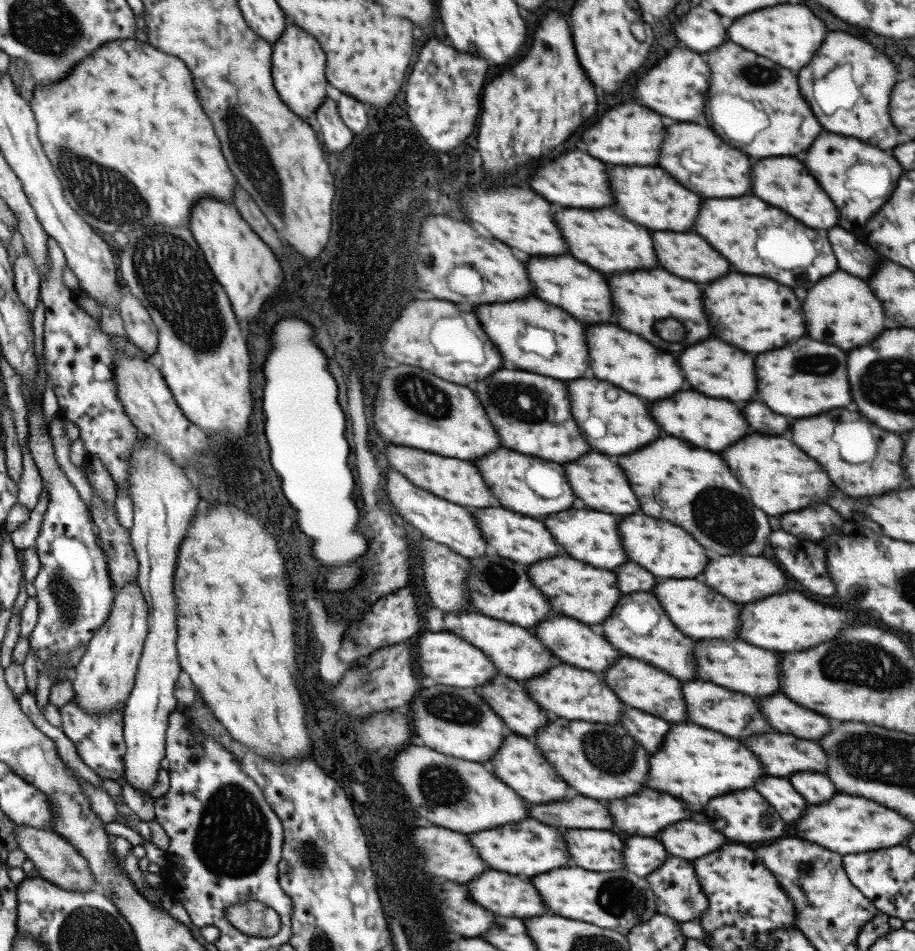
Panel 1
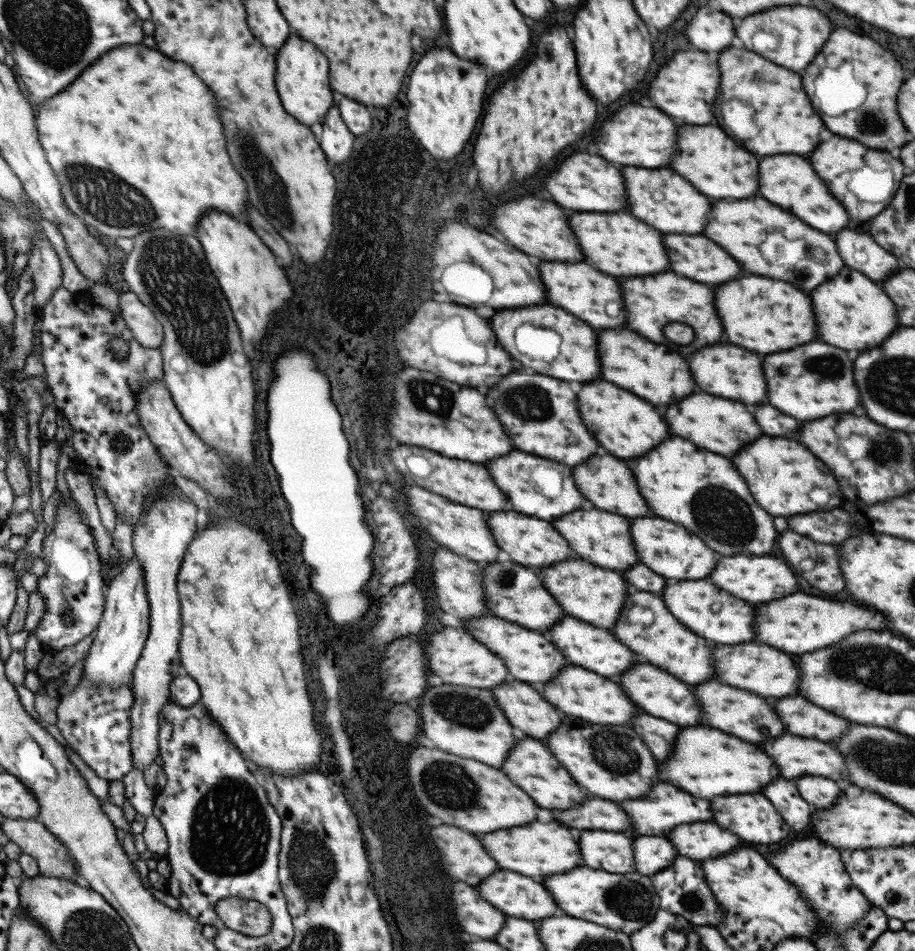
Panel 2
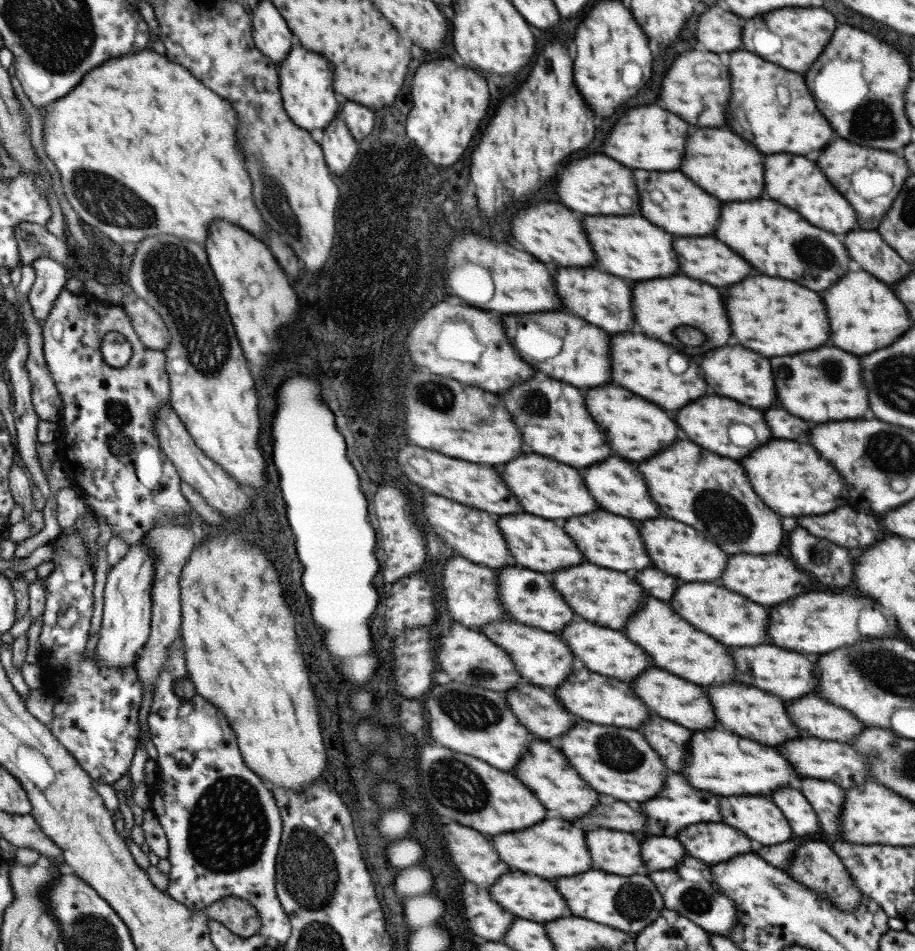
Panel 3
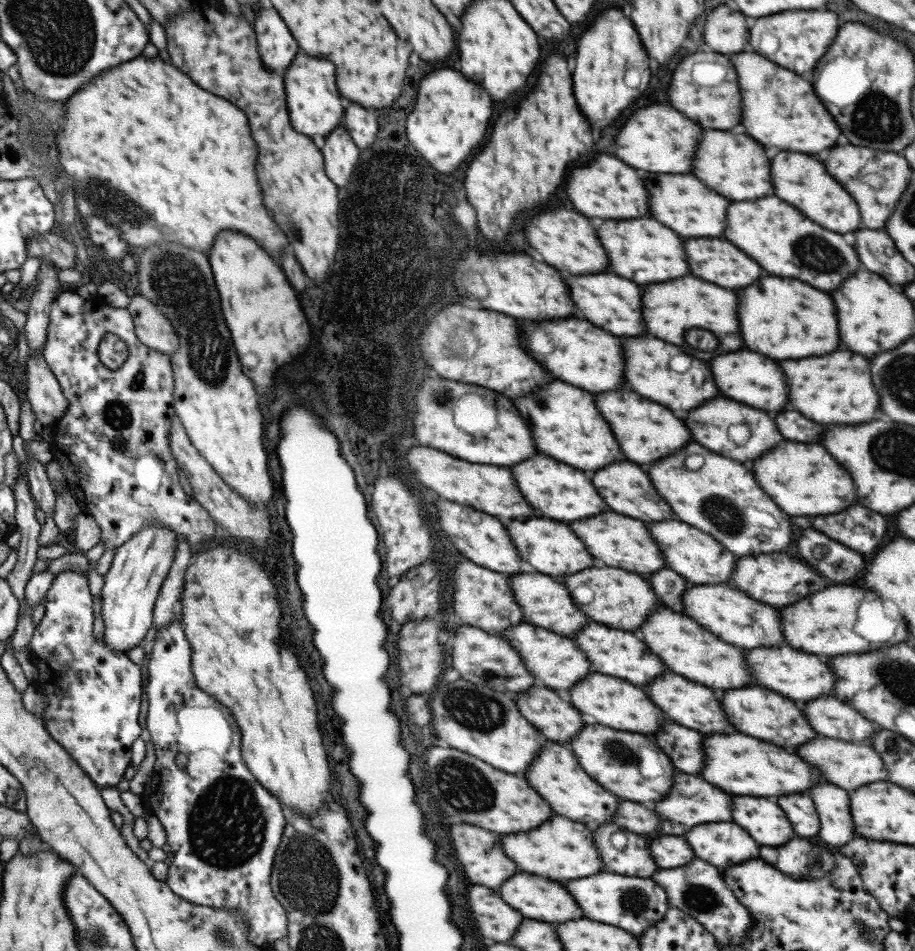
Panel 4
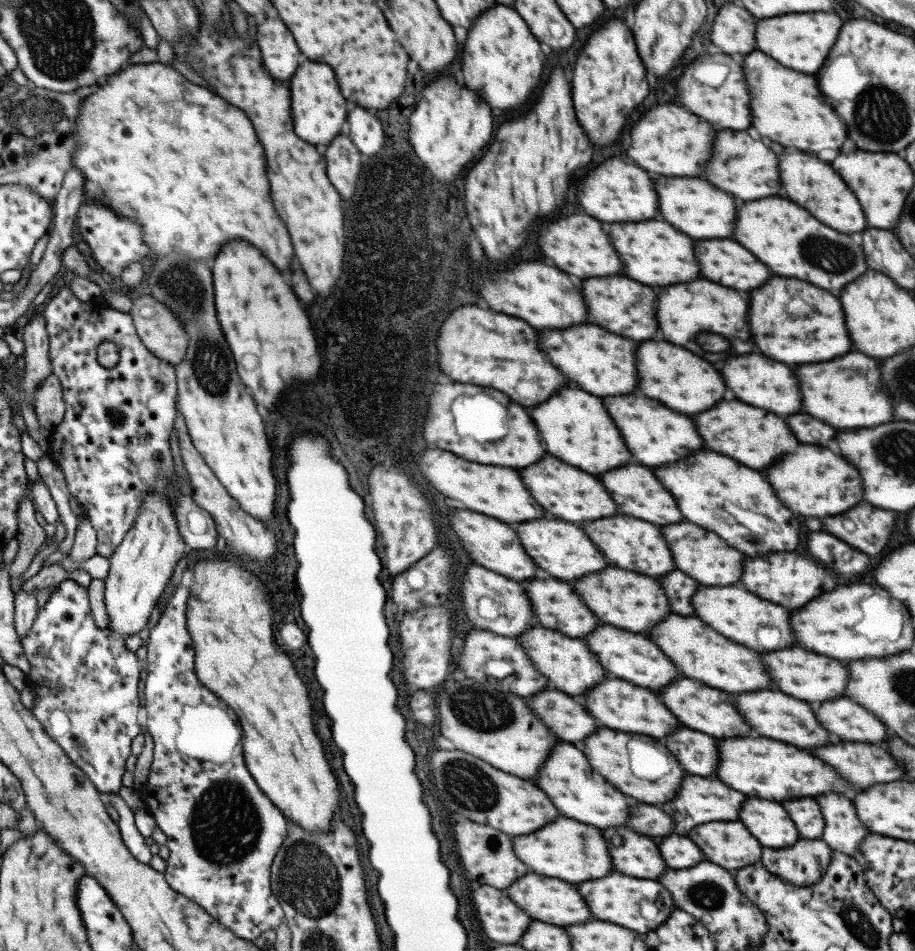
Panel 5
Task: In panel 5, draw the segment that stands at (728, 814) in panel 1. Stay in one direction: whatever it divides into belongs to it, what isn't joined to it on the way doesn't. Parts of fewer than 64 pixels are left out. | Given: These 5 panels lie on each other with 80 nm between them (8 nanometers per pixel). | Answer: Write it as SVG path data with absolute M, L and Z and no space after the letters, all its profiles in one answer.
M747 798L747 802L743 802L743 810L739 810L739 820L763 847L783 848L783 844L791 846L797 840L793 822L777 802Z

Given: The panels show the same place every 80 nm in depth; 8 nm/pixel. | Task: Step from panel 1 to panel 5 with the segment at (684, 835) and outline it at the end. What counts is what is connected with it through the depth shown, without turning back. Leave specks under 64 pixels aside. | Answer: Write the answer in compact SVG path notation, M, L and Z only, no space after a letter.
M707 822L707 824L691 828L687 838L703 852L705 860L709 860L727 871L739 870L739 868L755 864L761 856L761 846L745 830L745 826L741 822Z

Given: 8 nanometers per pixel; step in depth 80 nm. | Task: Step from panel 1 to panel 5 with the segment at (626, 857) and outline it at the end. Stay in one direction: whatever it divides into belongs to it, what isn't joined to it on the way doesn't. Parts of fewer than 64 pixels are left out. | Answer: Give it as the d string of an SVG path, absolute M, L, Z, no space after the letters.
M667 836L657 846L667 869L686 869L703 860L699 848L683 836Z

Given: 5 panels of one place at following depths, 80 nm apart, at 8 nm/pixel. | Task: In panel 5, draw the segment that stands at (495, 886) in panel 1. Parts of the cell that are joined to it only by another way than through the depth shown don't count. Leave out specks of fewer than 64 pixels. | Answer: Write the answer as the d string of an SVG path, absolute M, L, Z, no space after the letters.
M525 874L517 878L509 888L507 888L509 900L513 900L515 906L519 906L523 912L527 912L533 920L545 922L545 924L555 924L555 926L569 926L577 922L589 920L589 910L583 902L583 898L563 880L557 878L543 878L537 874Z

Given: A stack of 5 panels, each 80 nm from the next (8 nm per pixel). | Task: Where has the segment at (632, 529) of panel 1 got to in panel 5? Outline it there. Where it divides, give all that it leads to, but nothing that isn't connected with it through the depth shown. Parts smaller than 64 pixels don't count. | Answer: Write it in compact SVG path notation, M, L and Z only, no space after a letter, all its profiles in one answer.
M689 522L661 526L661 530L663 530L663 538L667 542L667 548L671 550L671 558L675 560L675 568L681 570L683 574L687 574L689 578L693 578L705 586L727 586L727 584L733 584L739 580L743 554L729 548L715 534L709 534L703 528L693 526Z

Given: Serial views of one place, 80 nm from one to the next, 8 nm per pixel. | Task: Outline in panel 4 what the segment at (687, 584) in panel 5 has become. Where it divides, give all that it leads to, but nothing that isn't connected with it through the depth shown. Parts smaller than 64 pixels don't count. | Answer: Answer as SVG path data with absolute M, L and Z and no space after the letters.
M657 570L647 578L649 586L653 586L655 596L669 606L673 612L681 612L681 592L685 590L687 582L679 578L679 574L669 570Z

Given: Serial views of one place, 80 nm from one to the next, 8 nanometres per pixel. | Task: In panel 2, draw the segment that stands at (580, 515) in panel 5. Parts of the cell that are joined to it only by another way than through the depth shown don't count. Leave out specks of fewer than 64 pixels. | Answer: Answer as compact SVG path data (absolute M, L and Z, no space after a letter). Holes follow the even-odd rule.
M509 452L501 458L489 460L487 470L489 470L489 476L495 482L495 486L507 496L511 510L515 510L515 512L535 516L539 520L549 522L551 518L573 512L585 504L583 496L573 486L569 466L563 466L557 462L545 462L543 458L535 458L535 456L523 454L523 452ZM533 472L535 472L535 480L531 480ZM533 482L545 482L545 488L537 488Z

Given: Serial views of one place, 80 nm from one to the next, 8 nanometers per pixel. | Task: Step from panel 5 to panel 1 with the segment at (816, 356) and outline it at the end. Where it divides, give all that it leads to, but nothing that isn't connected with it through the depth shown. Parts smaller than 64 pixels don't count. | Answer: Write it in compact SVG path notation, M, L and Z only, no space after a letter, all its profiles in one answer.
M729 272L727 276L703 286L703 310L709 322L723 322L725 330L719 336L721 340L747 352L781 348L787 342L805 336L805 322L801 316L799 300L787 286L781 286L767 278Z

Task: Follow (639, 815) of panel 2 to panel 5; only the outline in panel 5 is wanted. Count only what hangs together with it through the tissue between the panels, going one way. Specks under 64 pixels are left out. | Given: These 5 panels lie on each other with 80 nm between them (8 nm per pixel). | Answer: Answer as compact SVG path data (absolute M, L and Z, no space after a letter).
M683 776L679 794L671 800L661 804L659 808L667 812L673 818L673 832L675 834L687 834L693 826L711 822L711 820L737 820L737 810L741 808L741 802L745 800L743 794L729 790L719 780L711 778L697 778L697 776Z

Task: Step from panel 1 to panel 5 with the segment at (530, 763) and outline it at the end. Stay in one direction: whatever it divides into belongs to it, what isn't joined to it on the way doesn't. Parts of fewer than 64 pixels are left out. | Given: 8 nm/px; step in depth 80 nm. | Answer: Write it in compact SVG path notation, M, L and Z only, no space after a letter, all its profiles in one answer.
M557 744L553 750L548 754L548 758L545 764L538 769L534 782L537 782L537 786L545 792L547 798L561 816L565 818L572 818L577 822L583 822L583 824L589 824L589 826L597 826L597 828L609 828L611 824L613 826L625 825L627 820L627 804L625 804L625 796L619 794L615 788L611 788L599 774L595 774L587 760L583 758L583 754L571 746L571 744Z

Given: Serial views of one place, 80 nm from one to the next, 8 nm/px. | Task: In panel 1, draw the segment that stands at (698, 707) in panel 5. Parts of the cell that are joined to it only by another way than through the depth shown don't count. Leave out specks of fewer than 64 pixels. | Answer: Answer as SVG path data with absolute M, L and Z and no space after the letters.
M619 658L619 662L615 662L615 666L611 666L611 670L603 672L603 680L607 682L607 686L611 686L611 692L625 706L639 708L647 714L655 714L667 722L685 722L687 720L679 682L675 678L671 678L669 674L663 674L661 670L657 670L645 662L639 662L633 658Z

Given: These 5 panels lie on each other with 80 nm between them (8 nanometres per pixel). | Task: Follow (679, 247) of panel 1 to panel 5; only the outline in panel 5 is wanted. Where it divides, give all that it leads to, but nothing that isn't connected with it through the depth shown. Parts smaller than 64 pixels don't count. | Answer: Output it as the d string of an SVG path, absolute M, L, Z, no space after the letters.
M695 240L695 260L699 266L699 274L715 284L733 288L733 290L753 290L759 288L771 272L743 246L731 240Z

